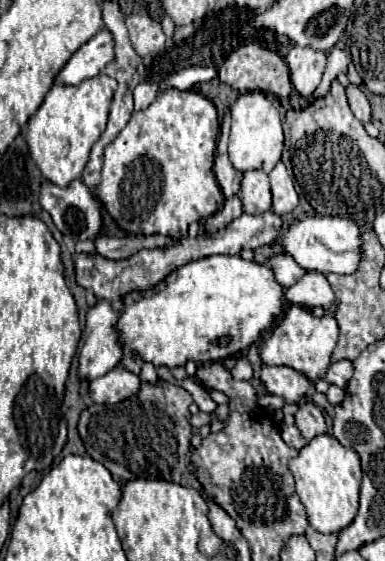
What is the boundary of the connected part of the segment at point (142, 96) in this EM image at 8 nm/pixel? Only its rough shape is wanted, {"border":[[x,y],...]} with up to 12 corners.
{"border":[[140,82],[134,90],[134,110],[144,110],[158,96],[158,84]]}

